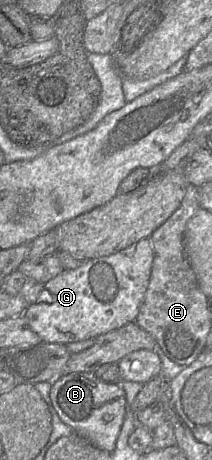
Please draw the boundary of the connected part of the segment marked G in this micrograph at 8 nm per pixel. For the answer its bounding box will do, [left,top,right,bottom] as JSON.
[23,238,153,344]

